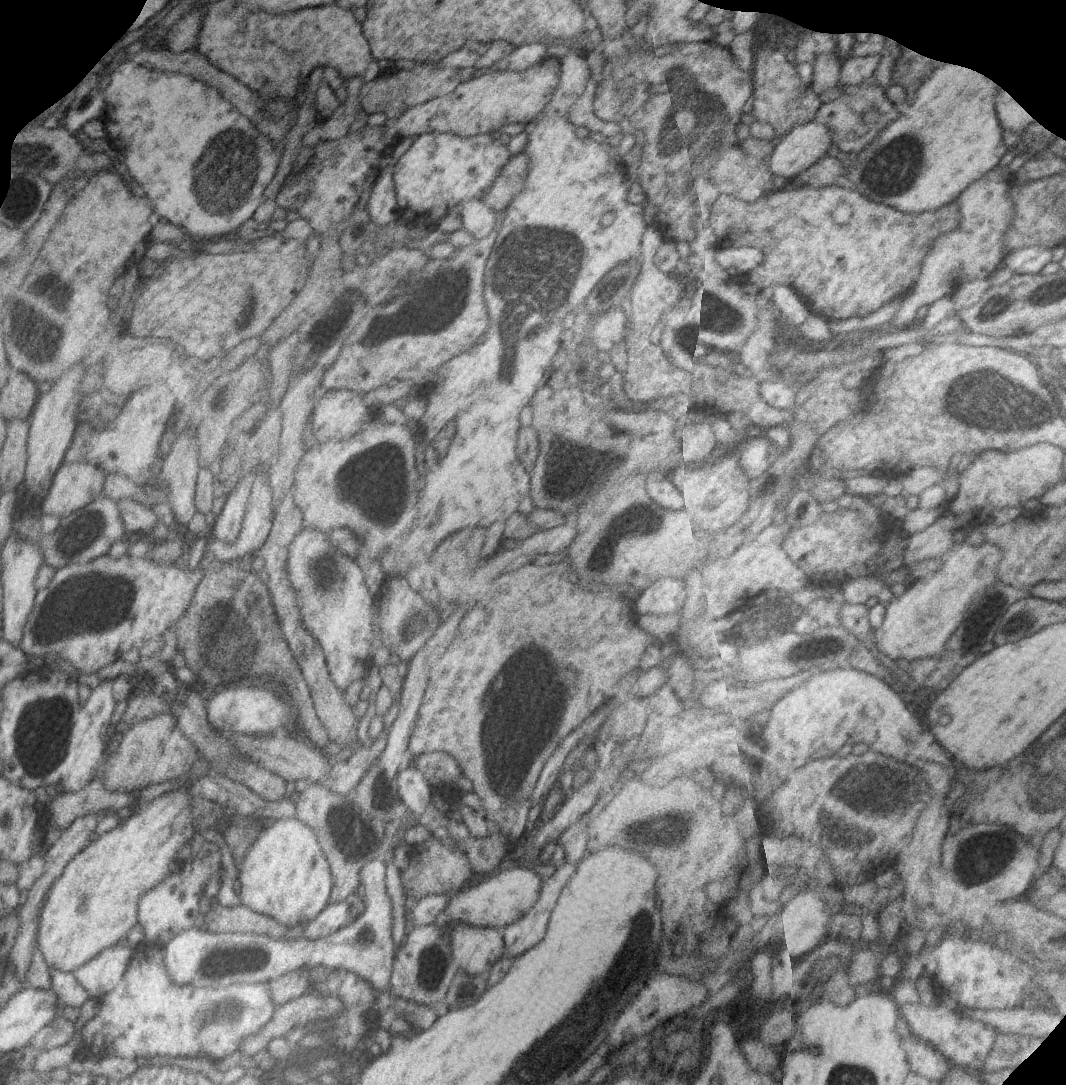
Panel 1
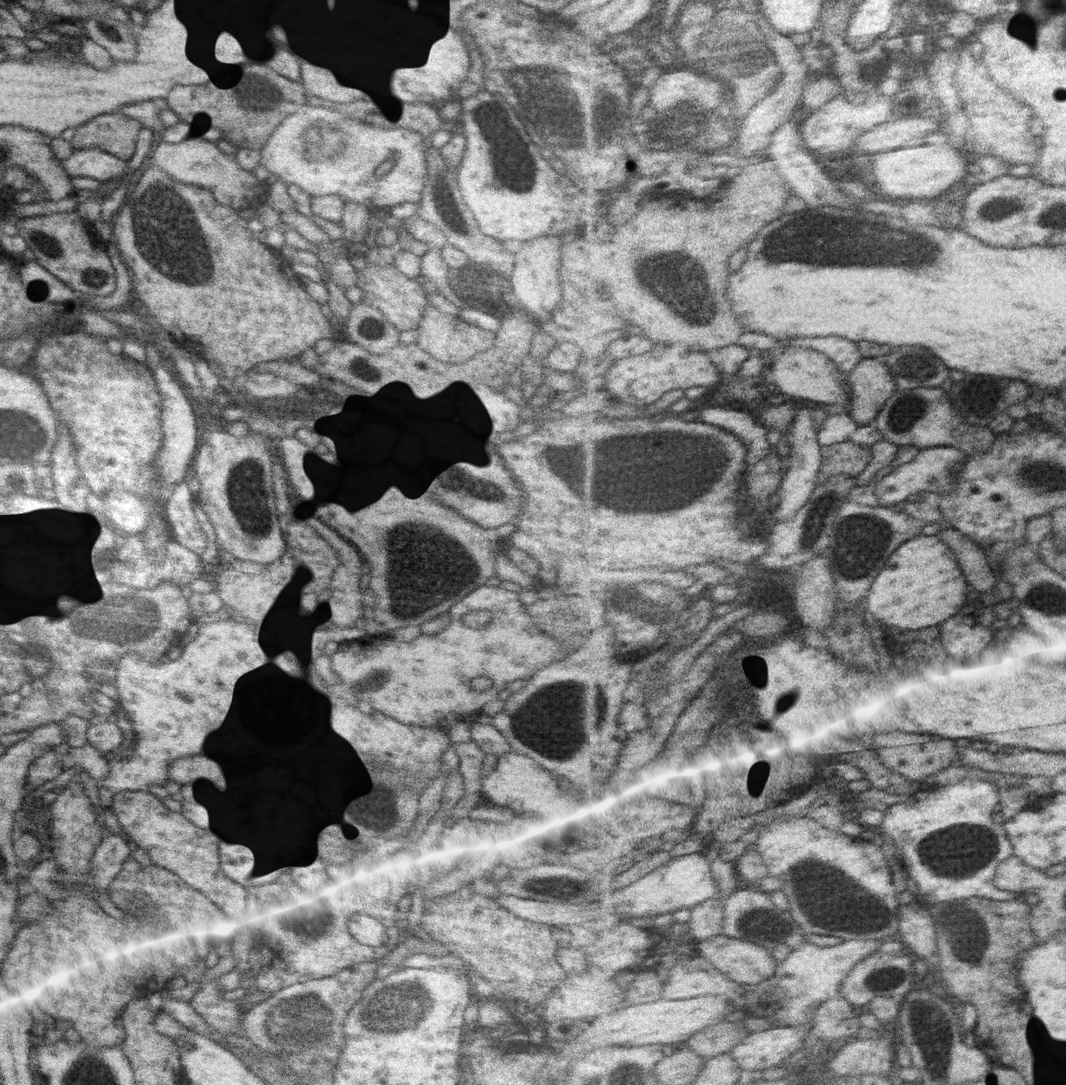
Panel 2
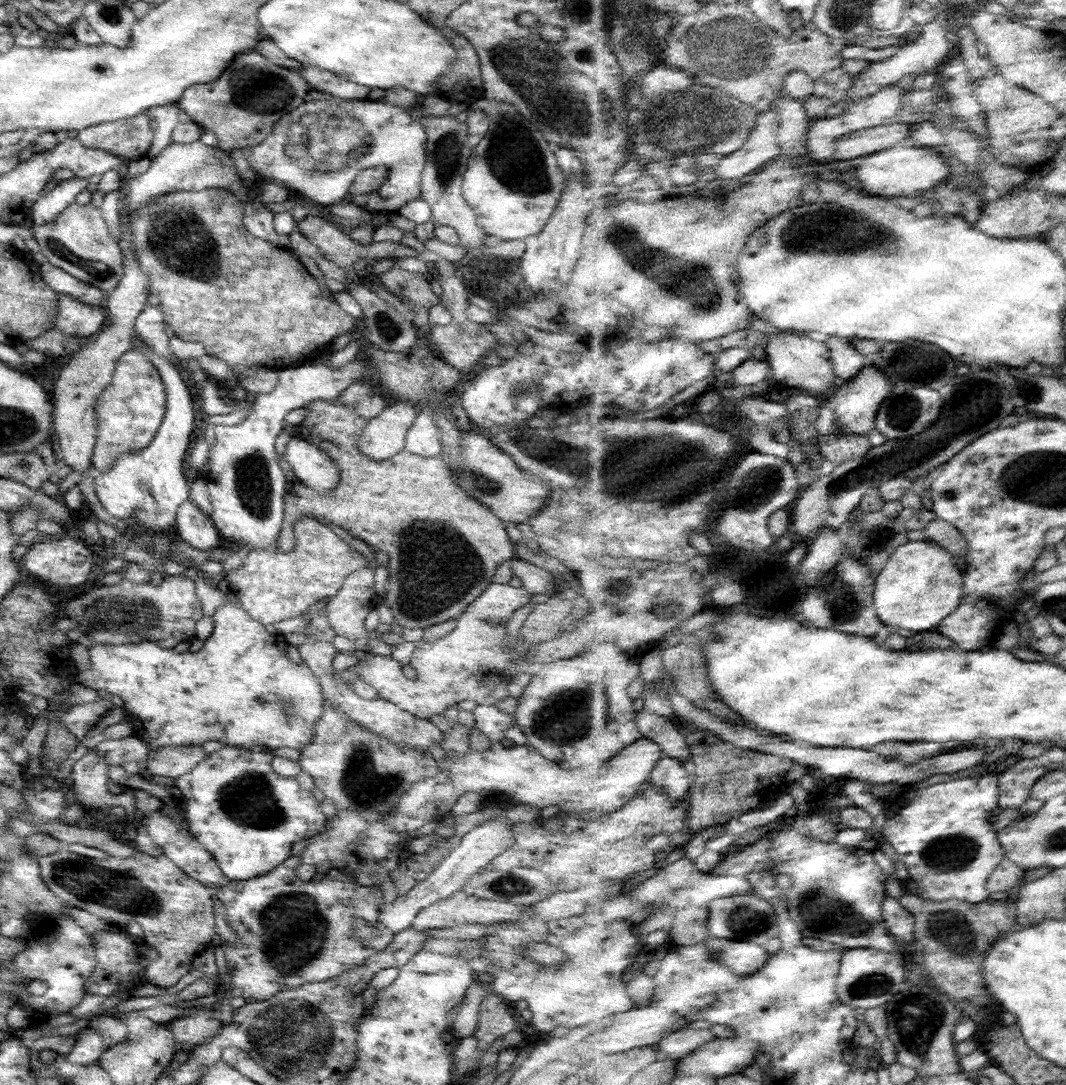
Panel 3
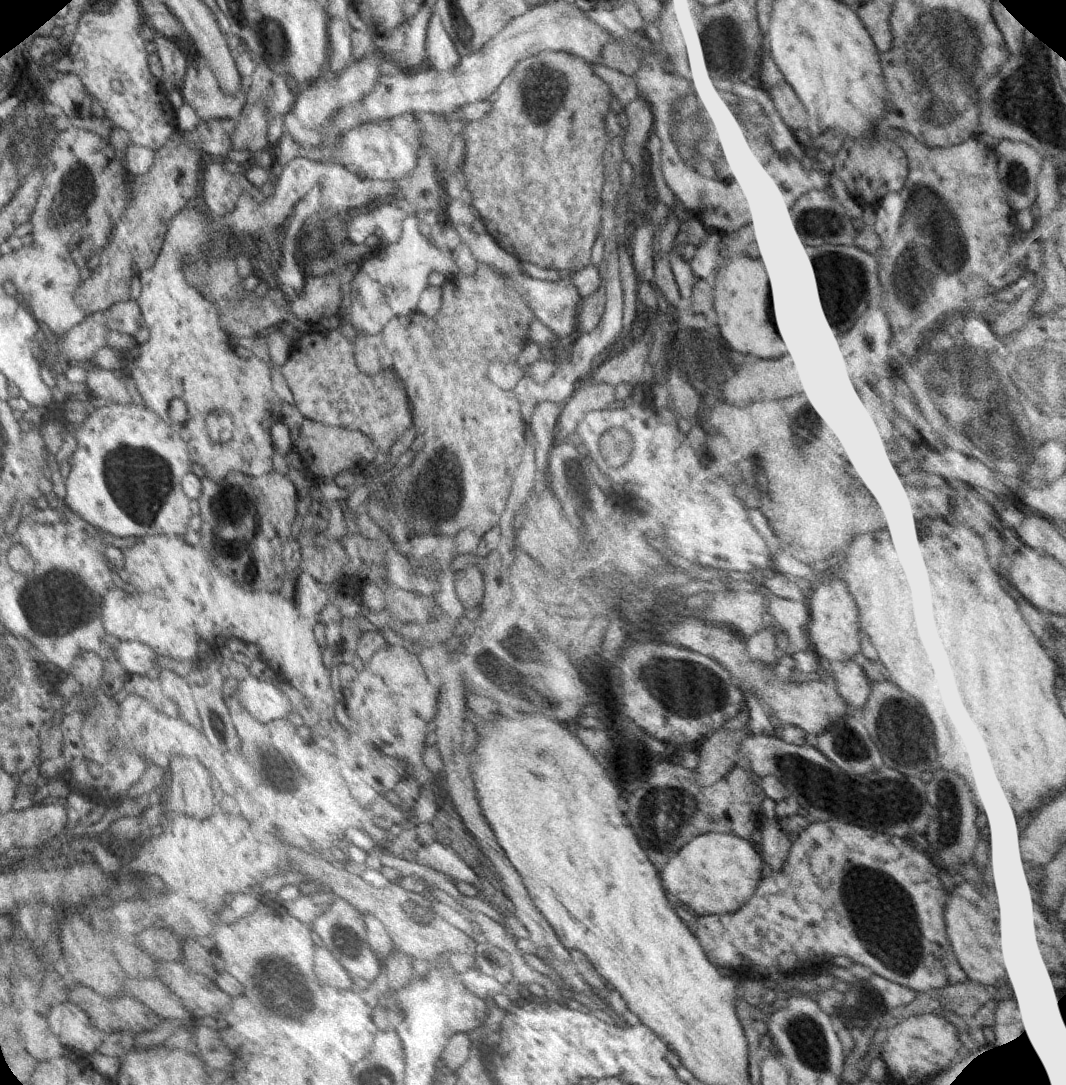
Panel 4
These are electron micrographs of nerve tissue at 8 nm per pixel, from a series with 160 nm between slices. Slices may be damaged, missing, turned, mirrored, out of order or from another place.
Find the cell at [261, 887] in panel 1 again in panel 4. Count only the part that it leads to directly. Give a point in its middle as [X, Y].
[716, 874]

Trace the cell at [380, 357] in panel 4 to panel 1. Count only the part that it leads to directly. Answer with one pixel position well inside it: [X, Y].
[582, 447]

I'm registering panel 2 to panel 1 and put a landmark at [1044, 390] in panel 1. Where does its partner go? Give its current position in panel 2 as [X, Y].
[129, 193]

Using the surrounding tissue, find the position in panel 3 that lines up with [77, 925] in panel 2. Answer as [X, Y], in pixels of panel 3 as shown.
[84, 922]

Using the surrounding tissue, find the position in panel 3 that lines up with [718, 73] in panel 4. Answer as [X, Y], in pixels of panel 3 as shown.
[276, 114]

